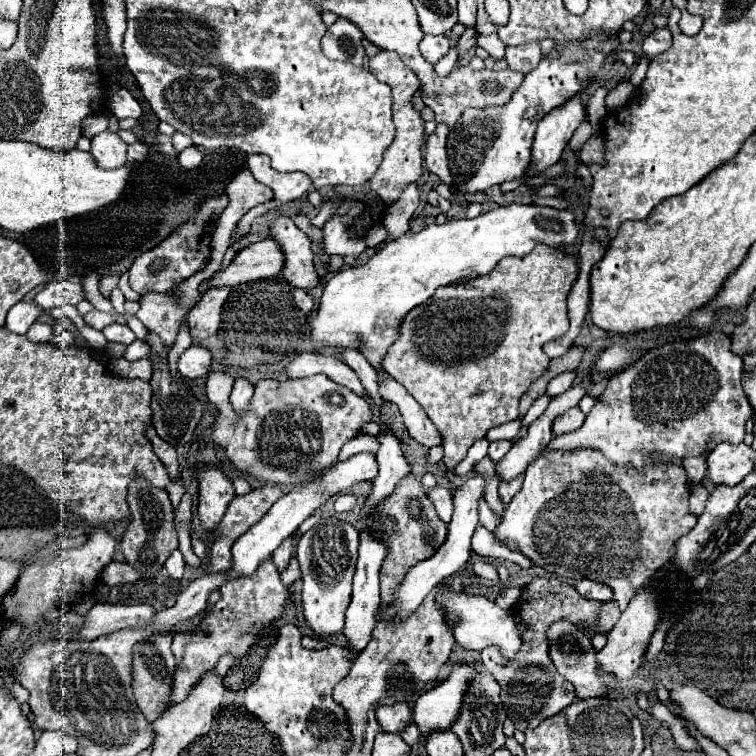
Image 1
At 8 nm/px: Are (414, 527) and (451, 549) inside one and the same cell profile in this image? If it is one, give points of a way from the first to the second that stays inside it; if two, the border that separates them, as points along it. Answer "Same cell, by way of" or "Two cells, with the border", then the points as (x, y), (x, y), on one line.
Two cells, with the border (401, 583), (405, 578), (406, 572), (412, 566), (418, 565), (418, 562), (426, 561), (426, 558), (430, 558), (444, 544), (448, 535), (447, 523)

